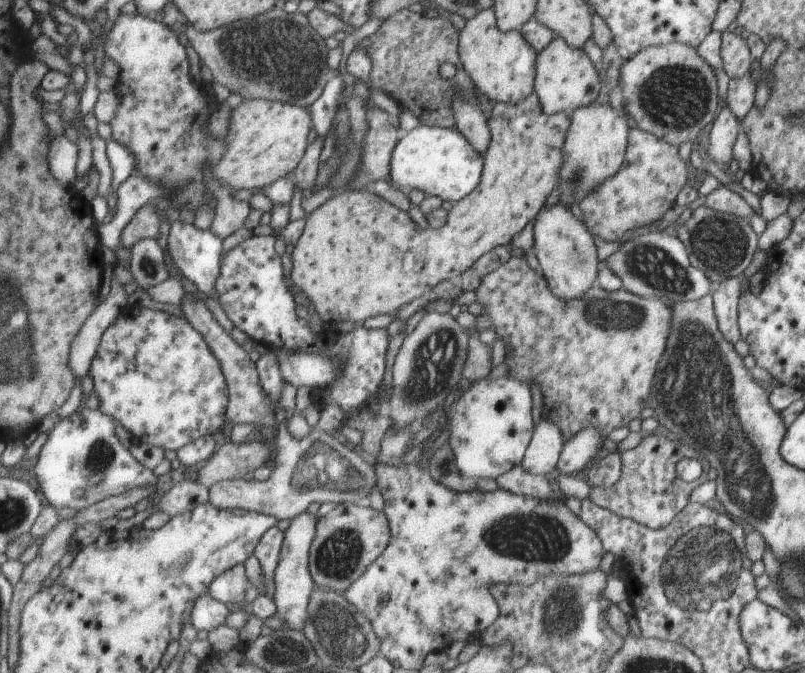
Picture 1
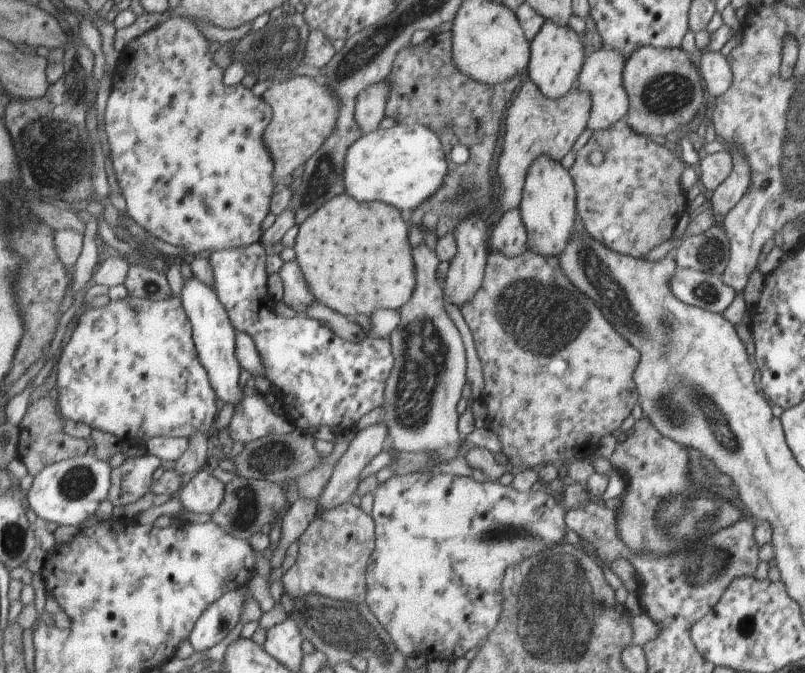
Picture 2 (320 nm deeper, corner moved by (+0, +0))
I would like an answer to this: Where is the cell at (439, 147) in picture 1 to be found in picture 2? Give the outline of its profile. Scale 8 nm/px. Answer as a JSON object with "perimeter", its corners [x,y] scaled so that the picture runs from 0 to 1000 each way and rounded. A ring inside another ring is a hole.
{"perimeter":[[[491,184],[482,192],[468,192],[458,199],[452,199],[431,224],[427,244],[427,275],[430,287],[446,300],[473,299],[487,303],[497,314],[512,315],[532,294],[535,294],[552,275],[555,262],[555,229],[545,208],[545,202],[520,184]]]}

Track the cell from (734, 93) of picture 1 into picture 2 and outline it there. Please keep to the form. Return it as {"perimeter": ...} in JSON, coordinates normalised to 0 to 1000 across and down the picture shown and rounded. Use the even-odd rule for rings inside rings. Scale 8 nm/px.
{"perimeter":[[[914,221],[906,229],[909,233],[907,257],[899,270],[886,284],[880,302],[892,331],[916,303],[933,267],[932,250],[924,233]]]}

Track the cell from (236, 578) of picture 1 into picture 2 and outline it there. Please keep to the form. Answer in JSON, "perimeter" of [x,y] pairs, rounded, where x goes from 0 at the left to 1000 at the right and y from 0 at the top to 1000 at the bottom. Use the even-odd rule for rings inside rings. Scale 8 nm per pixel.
{"perimeter":[[[294,875],[283,880],[255,906],[235,948],[242,967],[255,969],[272,963],[272,955],[294,933],[302,893],[302,883]]]}

